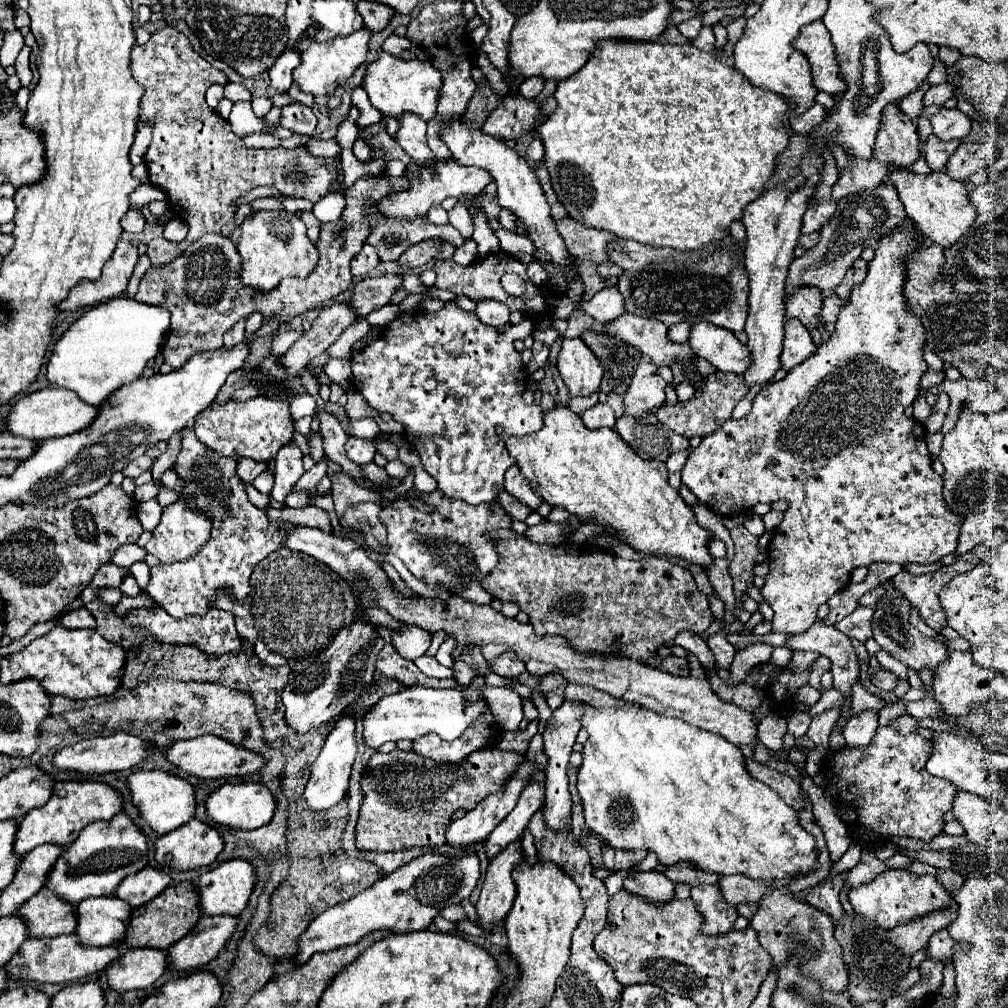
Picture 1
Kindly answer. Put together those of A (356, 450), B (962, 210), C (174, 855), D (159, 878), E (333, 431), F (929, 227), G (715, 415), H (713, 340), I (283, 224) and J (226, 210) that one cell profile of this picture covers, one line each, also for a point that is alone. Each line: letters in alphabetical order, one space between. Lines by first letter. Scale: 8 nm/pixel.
A
B F
C
D
E
G
H
I
J

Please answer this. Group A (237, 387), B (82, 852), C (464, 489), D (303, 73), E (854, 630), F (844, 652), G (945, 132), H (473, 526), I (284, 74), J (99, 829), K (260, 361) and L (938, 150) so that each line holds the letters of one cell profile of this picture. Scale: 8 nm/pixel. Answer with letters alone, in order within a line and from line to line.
A K
B J
C
D
E
F
G
H
I
L

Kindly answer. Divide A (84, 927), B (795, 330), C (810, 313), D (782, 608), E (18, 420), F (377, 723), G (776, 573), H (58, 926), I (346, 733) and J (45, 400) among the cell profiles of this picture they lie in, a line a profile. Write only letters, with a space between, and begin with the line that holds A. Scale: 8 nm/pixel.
A
B
C
D G
E J
F
H
I

